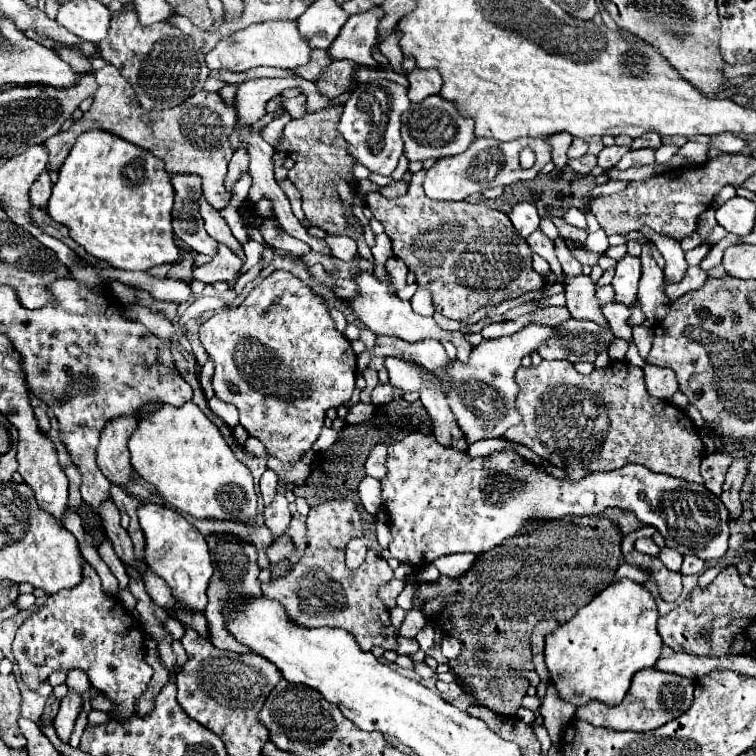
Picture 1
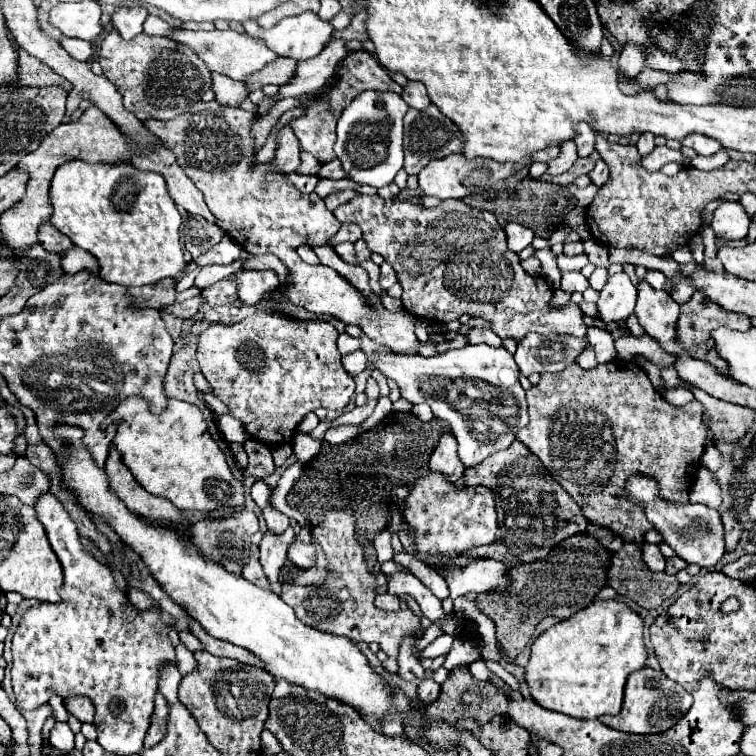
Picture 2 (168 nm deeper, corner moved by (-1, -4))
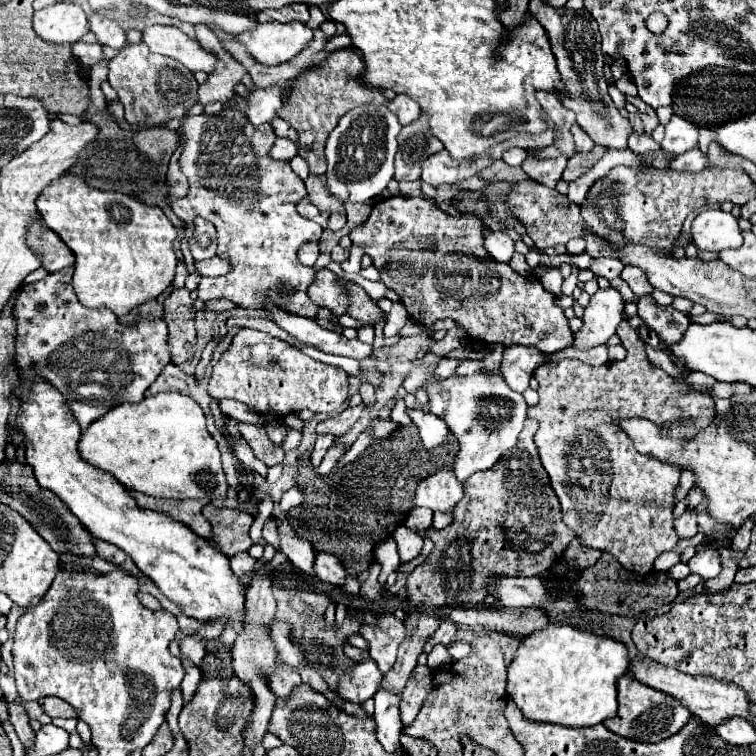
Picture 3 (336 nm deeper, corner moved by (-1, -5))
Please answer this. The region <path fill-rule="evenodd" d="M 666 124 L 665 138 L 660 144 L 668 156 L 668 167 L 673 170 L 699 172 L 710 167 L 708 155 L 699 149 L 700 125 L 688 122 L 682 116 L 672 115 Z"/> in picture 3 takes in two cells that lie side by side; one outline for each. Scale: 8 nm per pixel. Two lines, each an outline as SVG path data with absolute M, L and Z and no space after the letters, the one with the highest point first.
M672 115L671 121L666 124L665 138L660 144L667 156L686 154L690 150L699 149L700 125L688 122L682 116Z
M695 149L686 154L668 156L668 167L679 172L699 172L710 167L710 164L708 155L705 155L700 149Z

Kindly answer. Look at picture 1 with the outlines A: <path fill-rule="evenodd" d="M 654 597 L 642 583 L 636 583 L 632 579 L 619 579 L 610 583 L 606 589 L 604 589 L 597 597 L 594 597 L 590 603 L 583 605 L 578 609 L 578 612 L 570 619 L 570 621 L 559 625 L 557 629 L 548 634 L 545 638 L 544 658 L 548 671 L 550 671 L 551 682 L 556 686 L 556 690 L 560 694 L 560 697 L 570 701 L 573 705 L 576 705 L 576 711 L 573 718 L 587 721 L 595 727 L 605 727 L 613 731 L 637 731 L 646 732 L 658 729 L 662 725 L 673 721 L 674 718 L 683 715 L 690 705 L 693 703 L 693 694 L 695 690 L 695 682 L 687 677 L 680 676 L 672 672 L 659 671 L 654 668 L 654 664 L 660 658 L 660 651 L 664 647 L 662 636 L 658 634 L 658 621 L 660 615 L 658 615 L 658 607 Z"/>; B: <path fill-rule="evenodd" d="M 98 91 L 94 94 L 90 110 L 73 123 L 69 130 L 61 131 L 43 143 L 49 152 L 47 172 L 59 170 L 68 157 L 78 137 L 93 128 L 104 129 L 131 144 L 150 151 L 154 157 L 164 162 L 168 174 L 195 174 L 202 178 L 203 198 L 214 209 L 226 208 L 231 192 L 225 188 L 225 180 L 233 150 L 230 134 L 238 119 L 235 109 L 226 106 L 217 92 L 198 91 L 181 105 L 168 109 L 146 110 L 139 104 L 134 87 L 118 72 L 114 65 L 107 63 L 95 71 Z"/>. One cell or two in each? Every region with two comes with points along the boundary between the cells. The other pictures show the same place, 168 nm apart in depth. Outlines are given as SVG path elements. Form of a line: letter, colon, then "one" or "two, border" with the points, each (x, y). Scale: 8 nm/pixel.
A: two, border (653, 668), (646, 667), (638, 671), (617, 704), (591, 699), (577, 708)
B: one

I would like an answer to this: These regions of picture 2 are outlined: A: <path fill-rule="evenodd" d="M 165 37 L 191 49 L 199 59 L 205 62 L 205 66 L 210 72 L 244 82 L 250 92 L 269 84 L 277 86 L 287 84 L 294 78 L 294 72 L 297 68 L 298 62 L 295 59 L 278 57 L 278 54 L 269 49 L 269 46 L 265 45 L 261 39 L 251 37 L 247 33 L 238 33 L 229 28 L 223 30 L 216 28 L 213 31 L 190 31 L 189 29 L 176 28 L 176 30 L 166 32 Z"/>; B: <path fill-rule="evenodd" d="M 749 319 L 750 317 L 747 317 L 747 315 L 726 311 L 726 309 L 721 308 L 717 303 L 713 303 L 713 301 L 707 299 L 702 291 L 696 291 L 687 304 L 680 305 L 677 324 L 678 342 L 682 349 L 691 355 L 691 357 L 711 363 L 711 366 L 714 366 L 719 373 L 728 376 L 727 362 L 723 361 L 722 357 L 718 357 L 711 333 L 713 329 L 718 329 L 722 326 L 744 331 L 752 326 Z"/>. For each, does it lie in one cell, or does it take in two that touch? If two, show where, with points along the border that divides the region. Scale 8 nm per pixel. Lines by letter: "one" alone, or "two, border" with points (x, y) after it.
A: two, border (278, 57), (275, 57), (257, 71), (251, 73), (244, 82)
B: one

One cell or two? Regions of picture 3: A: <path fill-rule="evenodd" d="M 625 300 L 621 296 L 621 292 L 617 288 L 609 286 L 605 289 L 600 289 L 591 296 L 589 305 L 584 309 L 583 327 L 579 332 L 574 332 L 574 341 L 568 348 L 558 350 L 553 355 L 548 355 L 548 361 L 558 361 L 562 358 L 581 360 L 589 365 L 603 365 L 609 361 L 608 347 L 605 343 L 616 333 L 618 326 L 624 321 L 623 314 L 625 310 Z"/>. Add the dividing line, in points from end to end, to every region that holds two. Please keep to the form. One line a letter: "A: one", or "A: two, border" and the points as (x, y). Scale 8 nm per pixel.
A: two, border (604, 344), (599, 343), (587, 348), (577, 348), (571, 345)

